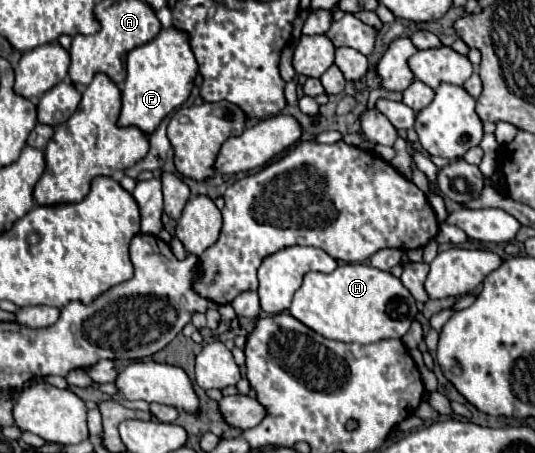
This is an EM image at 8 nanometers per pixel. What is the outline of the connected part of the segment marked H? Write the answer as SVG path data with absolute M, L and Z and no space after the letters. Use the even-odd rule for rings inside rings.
M343 264L331 274L305 274L289 306L289 314L325 338L371 344L385 338L403 338L417 314L417 304L393 274L369 264Z

